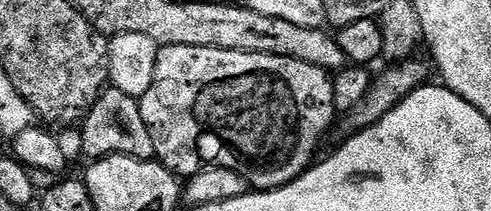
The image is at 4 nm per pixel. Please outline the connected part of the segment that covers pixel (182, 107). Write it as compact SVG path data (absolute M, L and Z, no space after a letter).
M170 45L160 47L154 81L138 102L142 121L146 121L146 129L150 129L154 141L156 159L173 175L191 177L205 168L221 167L234 169L234 173L248 182L249 188L277 191L313 166L324 134L331 127L333 130L337 122L332 80L333 76L318 69L318 65L306 65L306 61L294 61L290 57Z

